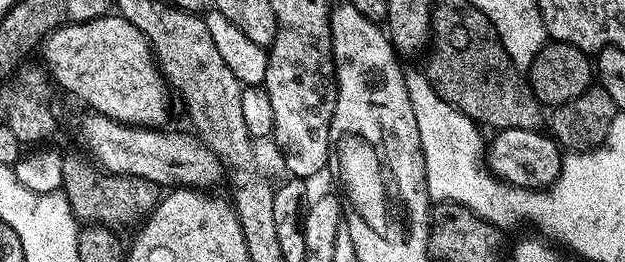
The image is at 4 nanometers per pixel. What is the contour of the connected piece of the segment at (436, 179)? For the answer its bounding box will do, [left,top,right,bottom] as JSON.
[403,67,495,214]

